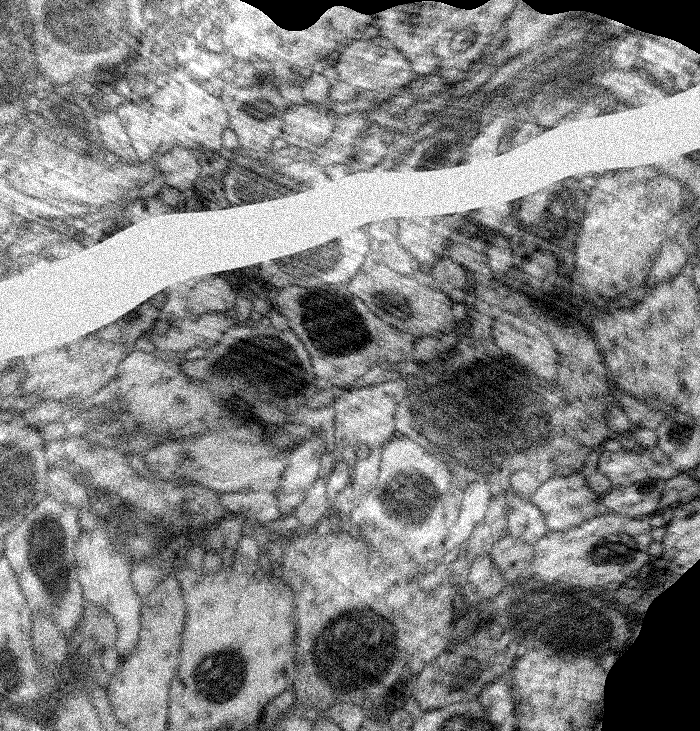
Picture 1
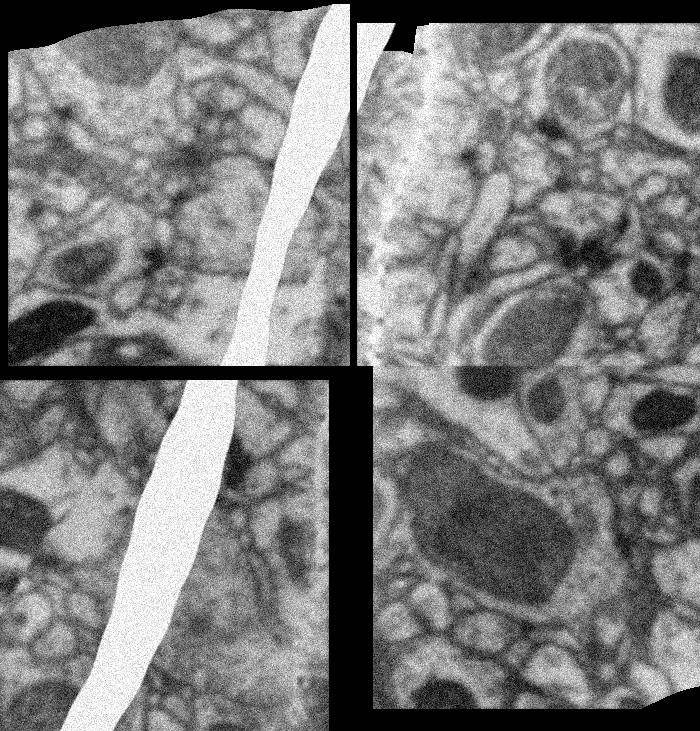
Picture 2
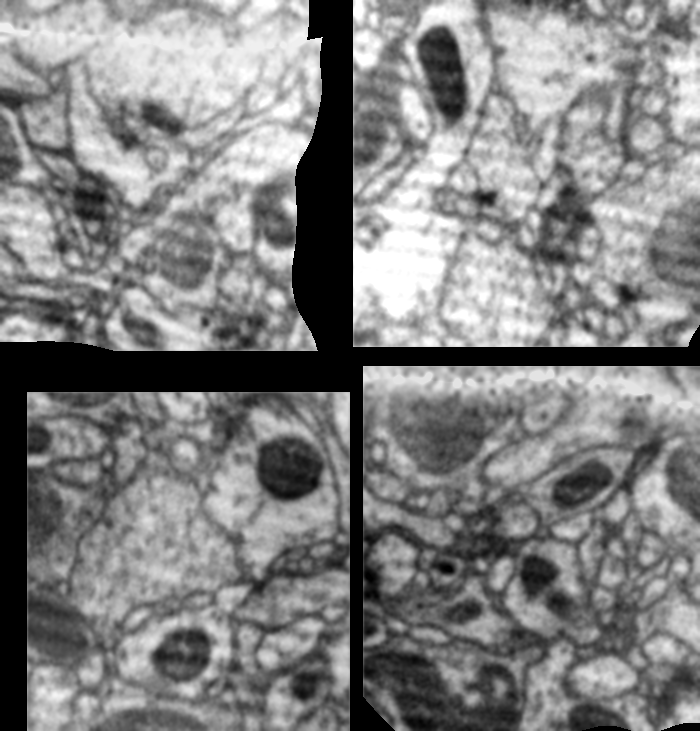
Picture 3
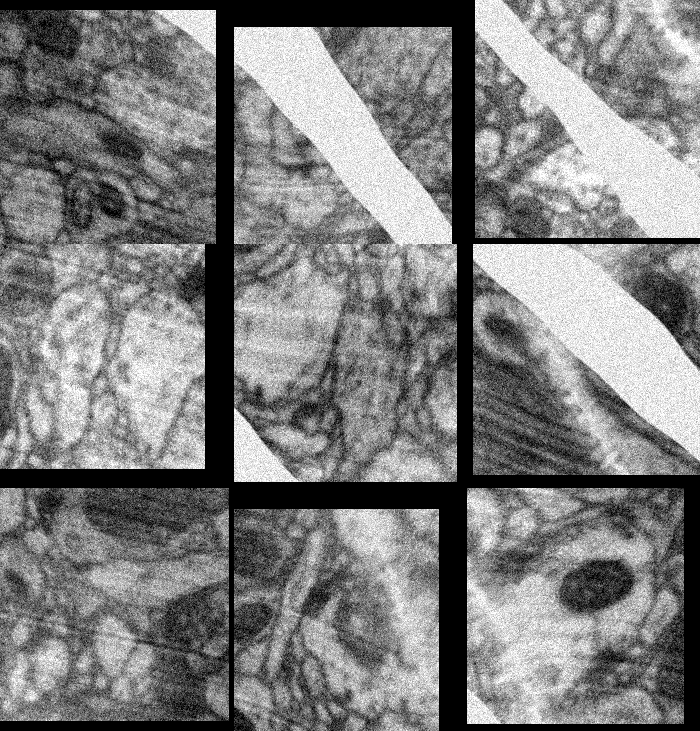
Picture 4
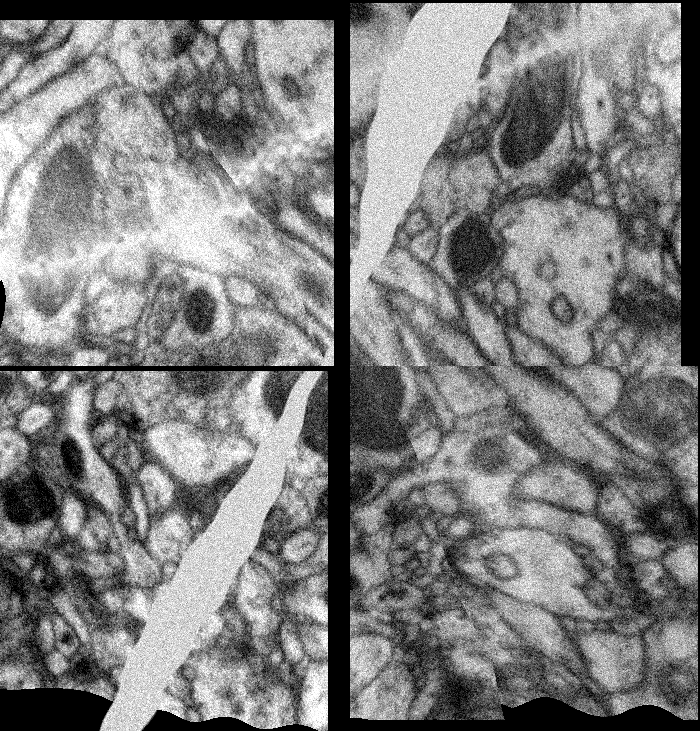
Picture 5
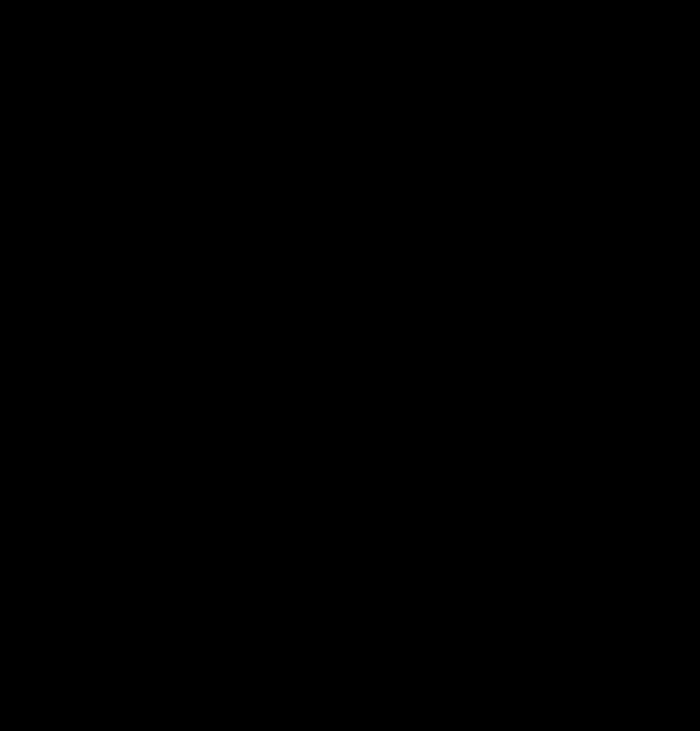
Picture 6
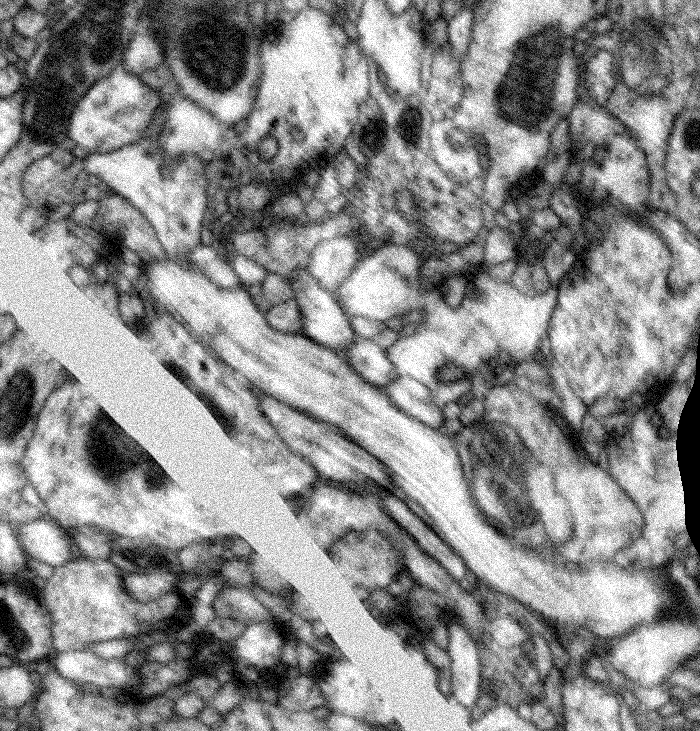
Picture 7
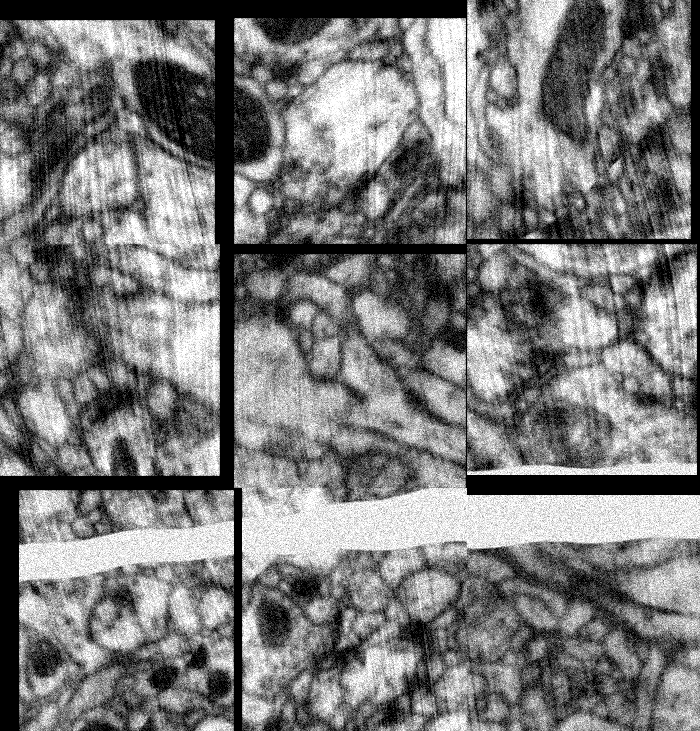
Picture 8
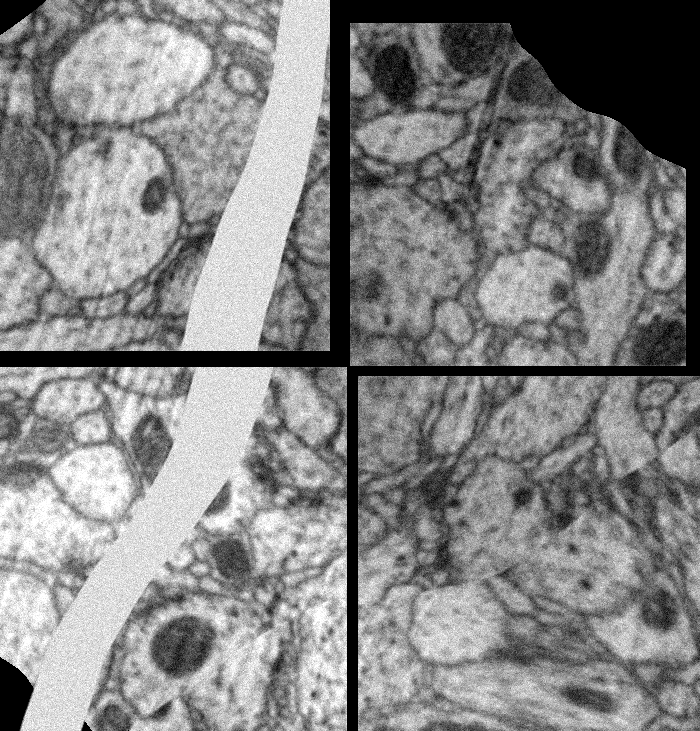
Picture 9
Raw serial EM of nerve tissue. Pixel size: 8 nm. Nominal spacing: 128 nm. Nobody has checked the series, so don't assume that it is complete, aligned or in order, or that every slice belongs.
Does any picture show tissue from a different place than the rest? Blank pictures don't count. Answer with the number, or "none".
9

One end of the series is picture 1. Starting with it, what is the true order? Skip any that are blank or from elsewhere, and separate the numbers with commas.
1, 2, 3, 4, 5, 7, 8

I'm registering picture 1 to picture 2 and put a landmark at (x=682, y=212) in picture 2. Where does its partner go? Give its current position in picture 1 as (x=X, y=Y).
(x=214, y=38)

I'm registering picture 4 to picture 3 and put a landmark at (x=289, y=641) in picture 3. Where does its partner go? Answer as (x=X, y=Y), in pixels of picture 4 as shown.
(x=623, y=266)

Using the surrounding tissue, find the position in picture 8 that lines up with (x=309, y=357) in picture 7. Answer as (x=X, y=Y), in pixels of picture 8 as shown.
(x=346, y=399)

